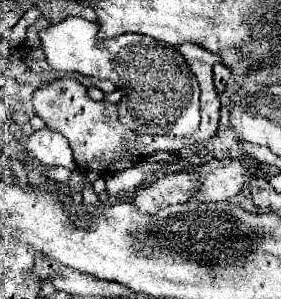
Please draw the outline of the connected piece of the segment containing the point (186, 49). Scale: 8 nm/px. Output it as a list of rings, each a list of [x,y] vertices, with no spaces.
[[[193,43],[179,45],[179,53],[183,55],[189,71],[197,77],[199,85],[213,85],[213,65],[219,63],[219,55],[213,55]]]

